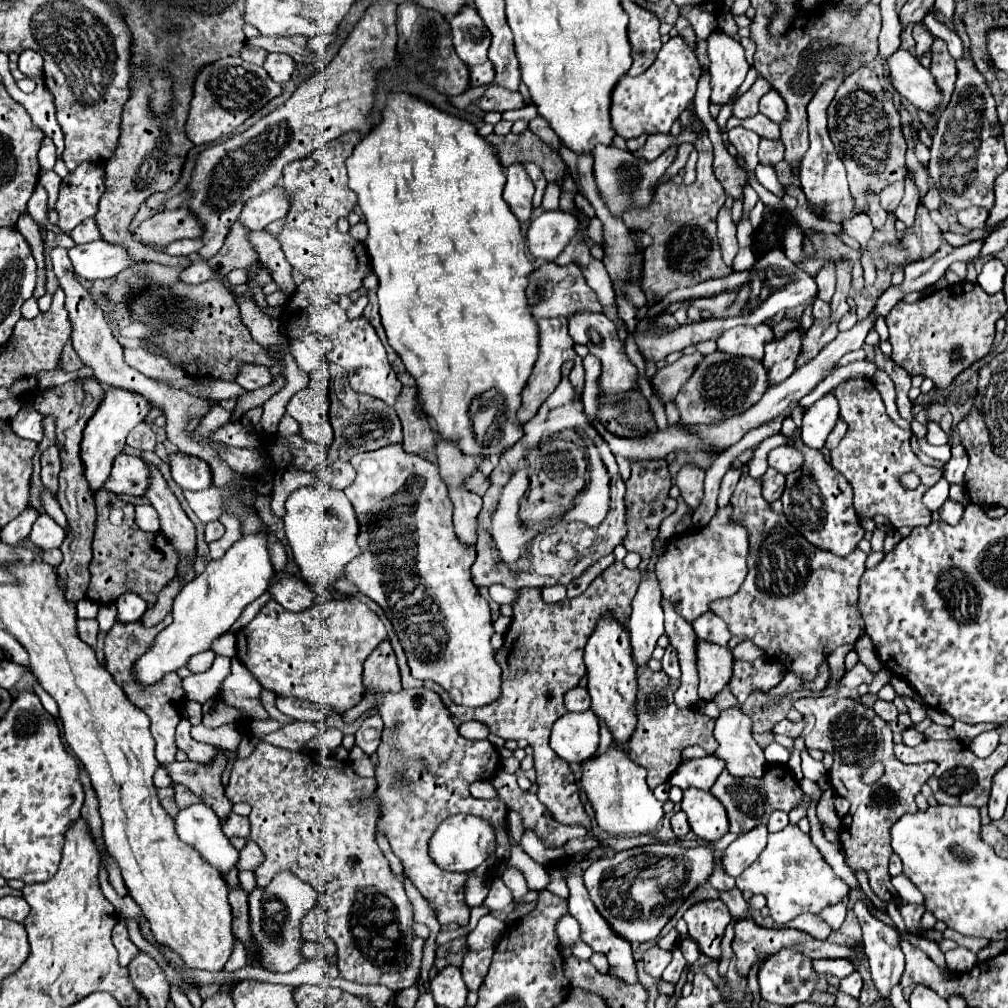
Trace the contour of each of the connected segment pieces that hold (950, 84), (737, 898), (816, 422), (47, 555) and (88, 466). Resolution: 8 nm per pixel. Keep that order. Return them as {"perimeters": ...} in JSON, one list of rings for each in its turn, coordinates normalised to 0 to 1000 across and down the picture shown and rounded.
{"perimeters":[[[[931,38],[927,40],[923,71],[929,77],[931,87],[935,87],[935,93],[937,93],[935,107],[937,107],[940,103],[944,91],[946,91],[946,81],[948,81],[948,62],[940,54],[940,48],[938,48],[938,42],[937,40],[931,40]]],[[[734,883],[716,885],[716,887],[714,887],[714,893],[722,899],[726,911],[730,911],[730,913],[740,913],[740,911],[742,911],[742,897],[740,897],[740,893],[736,891],[736,885],[734,885]]],[[[819,391],[812,399],[808,399],[806,405],[798,411],[798,419],[796,419],[798,442],[810,446],[817,444],[817,438],[825,429],[829,417],[831,417],[831,397]]],[[[52,544],[52,546],[42,546],[40,554],[42,554],[44,560],[48,560],[52,563],[58,563],[58,560],[63,557],[63,550],[60,544]]],[[[105,383],[103,391],[105,391],[103,399],[99,401],[97,409],[89,415],[89,419],[85,421],[83,435],[81,435],[81,440],[79,440],[79,456],[83,460],[83,474],[85,474],[91,490],[95,490],[103,482],[103,478],[107,476],[109,466],[111,466],[111,458],[121,448],[127,429],[133,423],[137,423],[145,415],[145,411],[151,407],[147,397],[139,395],[133,389],[125,389],[121,385]]]]}

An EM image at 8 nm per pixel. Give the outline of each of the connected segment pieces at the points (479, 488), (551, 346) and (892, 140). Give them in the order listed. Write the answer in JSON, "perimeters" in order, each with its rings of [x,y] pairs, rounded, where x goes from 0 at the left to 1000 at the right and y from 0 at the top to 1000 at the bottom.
{"perimeters":[[[[470,468],[470,470],[466,470],[466,472],[460,476],[460,484],[462,484],[464,488],[470,488],[470,490],[480,492],[482,486],[484,486],[484,478],[486,478],[486,476],[484,476],[478,468]]],[[[554,313],[554,315],[540,315],[534,317],[536,323],[536,353],[534,359],[530,363],[530,369],[518,389],[518,409],[514,409],[514,415],[518,419],[524,419],[526,415],[532,413],[534,405],[538,403],[538,399],[550,389],[550,385],[556,381],[558,377],[558,361],[560,359],[569,359],[569,365],[565,369],[565,379],[567,383],[577,389],[579,387],[579,365],[577,365],[577,355],[569,349],[569,337],[563,331],[563,315],[562,313]]],[[[855,65],[831,85],[829,95],[821,105],[821,129],[841,169],[847,208],[849,212],[859,212],[861,190],[873,192],[875,187],[879,187],[881,183],[899,177],[899,141],[895,139],[895,127],[891,109],[885,101],[885,89],[861,65]]]]}

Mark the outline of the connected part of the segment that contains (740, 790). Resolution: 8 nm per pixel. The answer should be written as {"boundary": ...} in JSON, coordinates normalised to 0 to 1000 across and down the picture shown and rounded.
{"boundary":[[[762,760],[760,770],[756,770],[756,774],[752,774],[752,772],[732,774],[732,772],[724,770],[718,764],[712,770],[710,778],[704,782],[704,786],[720,802],[722,813],[724,813],[724,825],[728,825],[728,827],[738,827],[738,825],[744,825],[746,821],[754,819],[754,817],[760,817],[768,804],[784,806],[788,800],[792,800],[796,796],[796,790],[798,790],[798,786],[794,784],[790,772],[780,762],[774,762],[774,760],[772,762],[770,760]]]}

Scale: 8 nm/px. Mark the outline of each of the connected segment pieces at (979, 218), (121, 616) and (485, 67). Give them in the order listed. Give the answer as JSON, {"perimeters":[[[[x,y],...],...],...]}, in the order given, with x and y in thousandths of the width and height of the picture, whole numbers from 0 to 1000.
{"perimeters":[[[[958,206],[958,208],[952,208],[950,210],[950,220],[954,224],[958,224],[960,228],[964,226],[976,226],[976,220],[978,220],[978,214],[980,214],[980,208],[978,206]]],[[[127,587],[125,591],[119,591],[115,595],[115,615],[119,619],[129,619],[129,617],[137,617],[141,613],[141,609],[145,607],[145,597],[135,591],[133,587]]],[[[486,62],[466,67],[466,87],[486,83],[490,79],[490,65]]]]}

